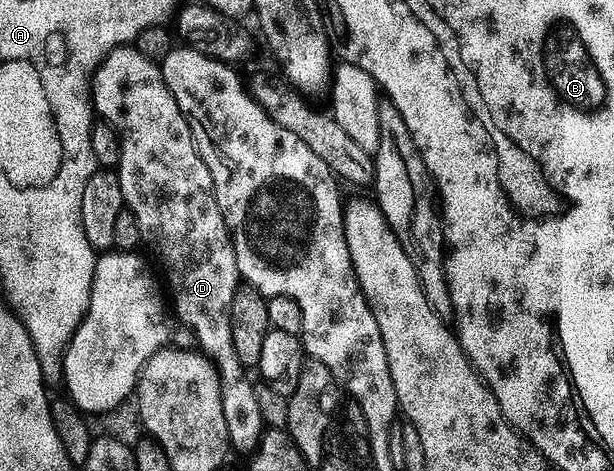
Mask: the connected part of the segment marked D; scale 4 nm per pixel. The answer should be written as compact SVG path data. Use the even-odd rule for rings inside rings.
M134 45L115 47L96 66L90 76L90 103L95 114L108 123L120 139L118 174L123 206L138 225L141 244L145 248L148 246L149 253L164 270L162 283L171 310L173 307L177 317L192 330L193 337L200 342L199 350L212 361L216 374L220 376L220 397L222 413L226 417L228 442L235 450L237 447L240 451L250 453L259 442L262 422L254 397L253 380L248 380L249 372L238 361L234 353L234 341L230 337L232 302L242 280L236 264L232 235L222 217L222 209L218 209L210 169L206 169L206 161L202 161L198 153L190 125L182 109L178 109L178 101L174 101L170 89L166 89L158 64L142 57Z

